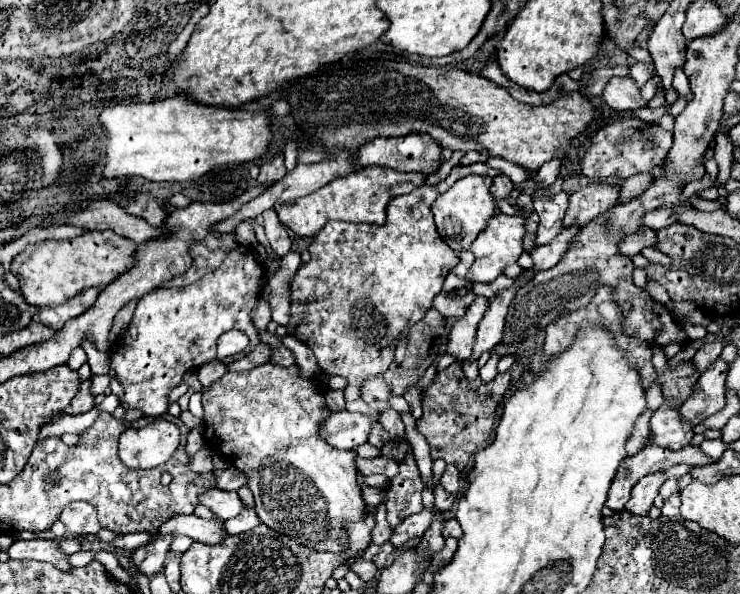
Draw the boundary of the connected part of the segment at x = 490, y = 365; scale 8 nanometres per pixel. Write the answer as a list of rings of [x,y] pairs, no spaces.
[[[492,353],[490,355],[490,359],[488,359],[488,363],[480,369],[480,379],[482,381],[492,381],[494,377],[496,377],[496,365],[498,365],[498,361],[500,361],[500,355],[498,353]]]

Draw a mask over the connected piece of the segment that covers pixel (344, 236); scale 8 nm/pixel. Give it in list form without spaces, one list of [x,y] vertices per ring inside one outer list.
[[[422,185],[408,195],[390,199],[386,207],[388,217],[382,227],[372,227],[368,223],[328,221],[308,245],[310,261],[296,271],[290,283],[290,323],[294,327],[288,327],[288,335],[306,343],[326,373],[342,375],[348,381],[344,389],[348,411],[378,417],[378,413],[374,413],[360,397],[364,381],[388,369],[394,359],[394,345],[398,343],[398,337],[402,337],[410,325],[424,317],[432,305],[432,299],[440,293],[448,271],[458,263],[458,255],[454,255],[454,251],[438,237],[432,219],[430,205],[438,195],[440,193],[434,185]]]

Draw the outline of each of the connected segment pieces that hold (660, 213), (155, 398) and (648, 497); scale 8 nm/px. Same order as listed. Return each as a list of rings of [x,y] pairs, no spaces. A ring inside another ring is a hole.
[[[660,207],[660,209],[654,209],[654,211],[648,211],[642,219],[640,219],[640,223],[644,225],[644,227],[650,227],[650,229],[662,229],[662,227],[666,227],[666,225],[672,225],[674,223],[674,213],[670,213],[670,207]]]
[[[244,245],[232,249],[222,265],[186,287],[154,289],[138,299],[132,323],[117,339],[110,361],[118,381],[124,387],[124,403],[130,409],[142,411],[146,417],[160,417],[168,411],[168,393],[176,387],[184,373],[202,367],[216,359],[218,337],[230,329],[244,331],[250,339],[246,351],[234,357],[224,357],[222,363],[234,363],[250,353],[260,343],[260,331],[252,323],[252,309],[262,291],[264,267],[258,255]]]
[[[656,471],[652,475],[646,475],[642,481],[638,481],[632,489],[632,495],[630,495],[630,501],[626,503],[626,509],[634,515],[646,515],[666,479],[668,477],[664,471]]]

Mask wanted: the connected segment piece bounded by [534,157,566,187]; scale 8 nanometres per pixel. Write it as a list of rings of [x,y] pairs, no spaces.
[[[556,157],[556,159],[552,159],[552,161],[548,161],[548,163],[544,163],[540,169],[538,169],[538,173],[534,175],[534,179],[536,181],[540,181],[542,185],[546,185],[546,187],[550,187],[556,179],[558,179],[558,175],[560,175],[560,169],[562,169],[562,165],[564,165],[564,159],[566,157]]]

